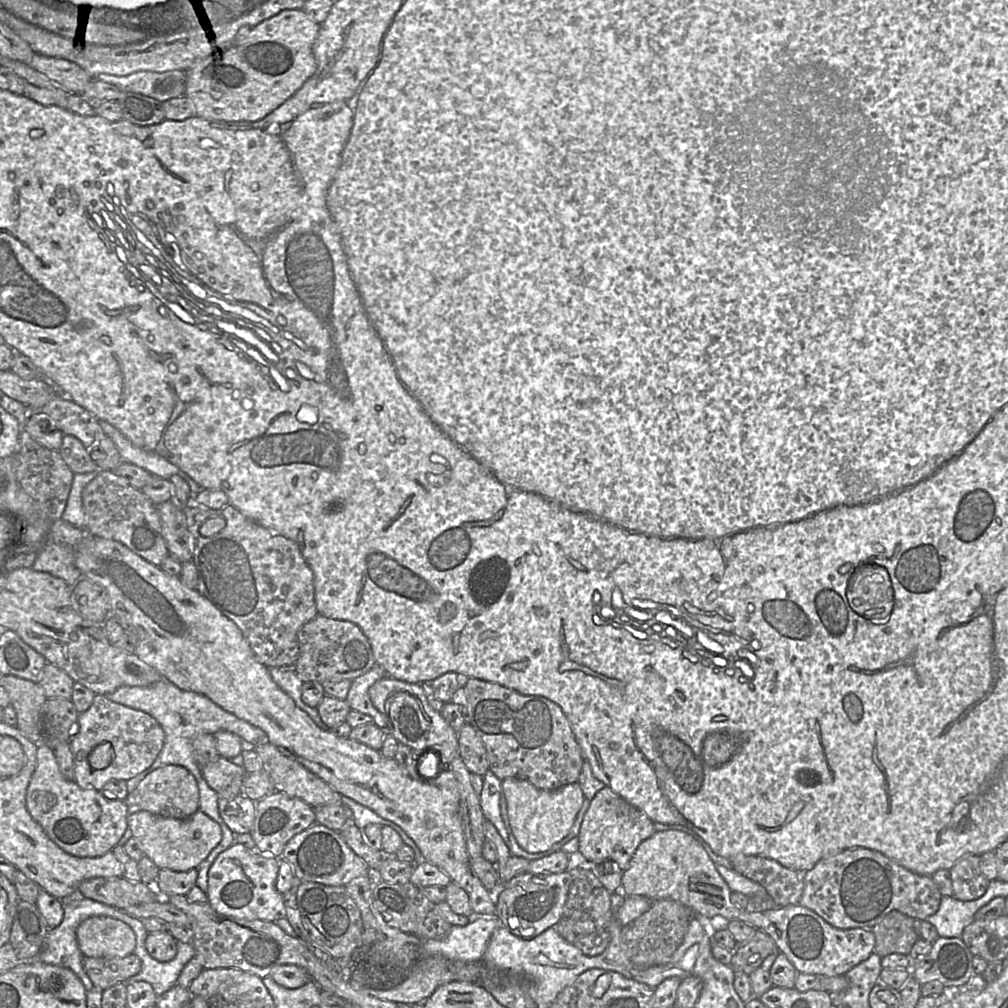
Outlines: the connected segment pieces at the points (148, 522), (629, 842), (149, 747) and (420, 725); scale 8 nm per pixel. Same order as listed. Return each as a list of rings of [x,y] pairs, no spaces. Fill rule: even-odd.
[[[101,470],[82,491],[87,535],[122,543],[146,561],[160,566],[169,555],[157,505],[127,479],[113,471]]]
[[[605,786],[595,794],[582,820],[578,834],[579,859],[594,866],[614,862],[616,870],[623,872],[639,844],[655,832],[653,821],[643,811]]]
[[[96,695],[91,706],[79,713],[70,738],[73,753],[74,781],[83,789],[102,790],[112,779],[128,780],[149,768],[164,744],[164,731],[150,714],[110,700],[106,695]],[[101,743],[110,743],[113,760],[103,769],[94,769],[88,762],[90,752]]]
[[[385,676],[375,682],[368,693],[374,707],[386,718],[388,733],[398,742],[422,752],[418,755],[420,759],[424,759],[432,767],[436,762],[437,765],[445,765],[439,768],[440,771],[447,768],[459,755],[458,733],[429,705],[421,684],[407,683]]]

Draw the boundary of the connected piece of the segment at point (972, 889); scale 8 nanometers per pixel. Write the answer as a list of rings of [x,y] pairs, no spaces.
[[[965,855],[949,870],[953,896],[962,901],[980,898],[989,886],[989,880],[980,868],[980,855]]]

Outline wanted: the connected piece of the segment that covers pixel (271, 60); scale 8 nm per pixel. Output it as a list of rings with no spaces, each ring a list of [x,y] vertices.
[[[302,9],[285,10],[252,29],[242,41],[195,62],[187,71],[185,96],[195,107],[195,117],[216,122],[256,122],[273,113],[315,73],[314,43],[320,25]]]

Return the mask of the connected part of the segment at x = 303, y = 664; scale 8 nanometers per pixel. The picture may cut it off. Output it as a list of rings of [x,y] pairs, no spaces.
[[[317,615],[298,631],[299,657],[294,670],[303,682],[354,680],[374,667],[376,661],[368,638],[353,622]]]

